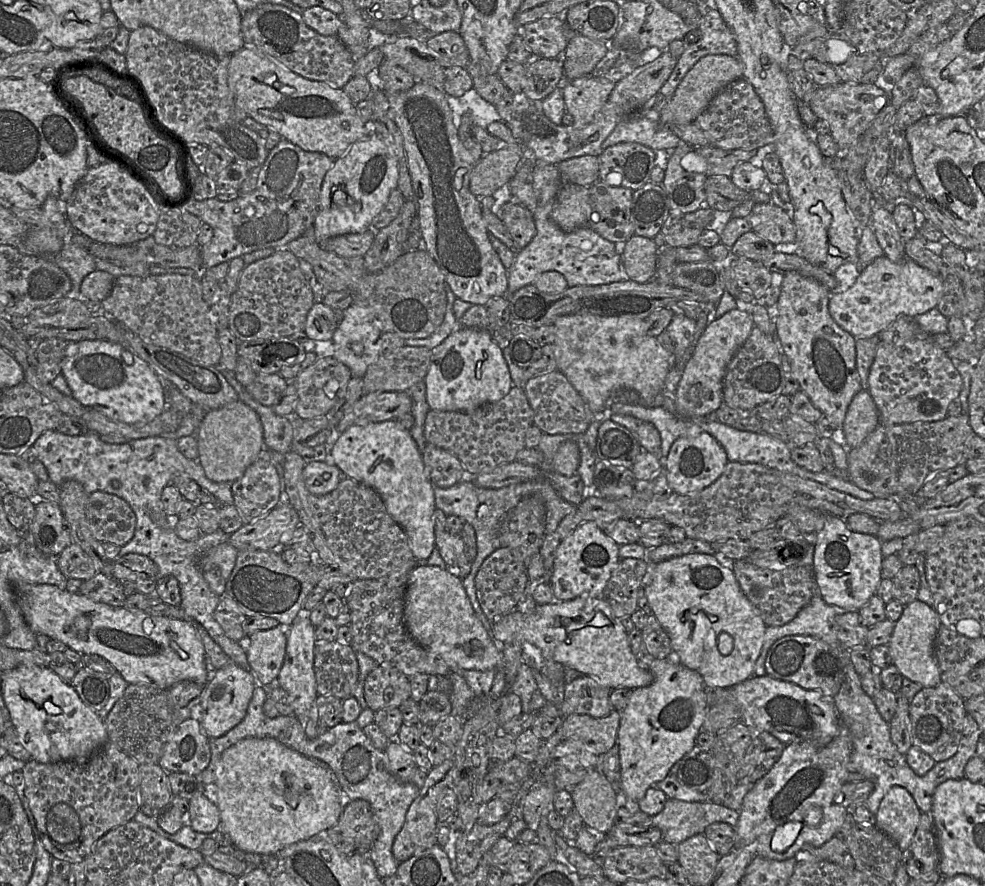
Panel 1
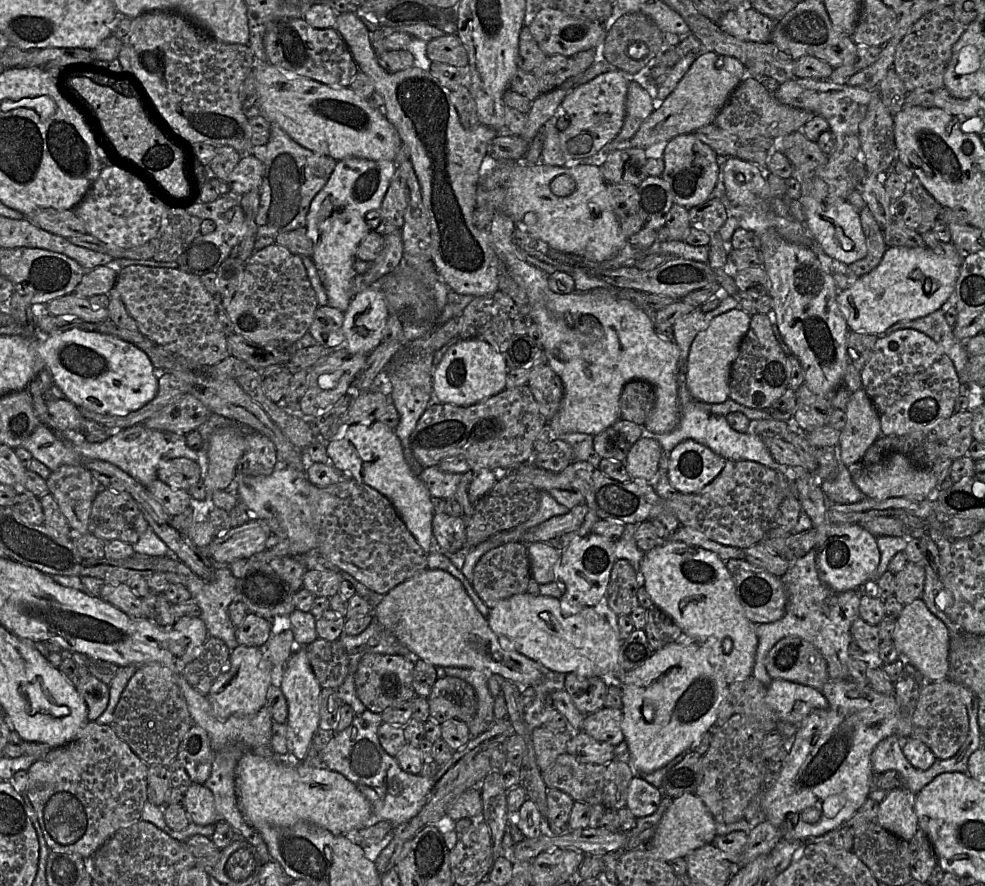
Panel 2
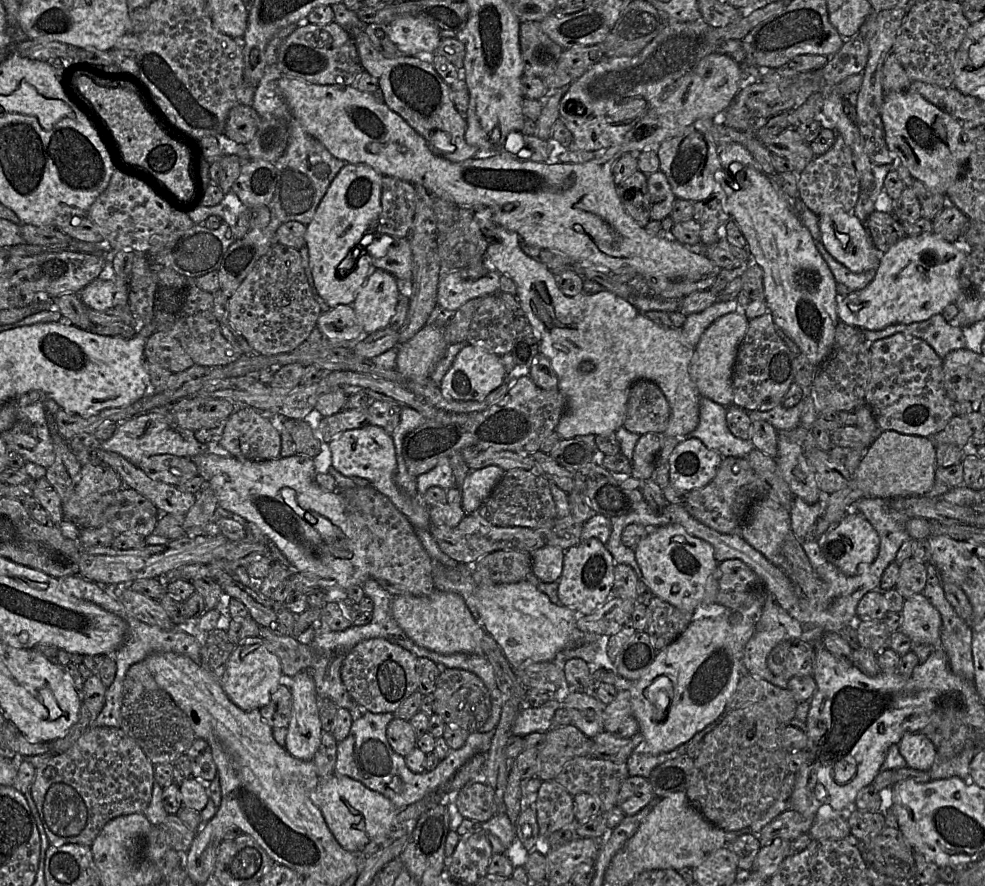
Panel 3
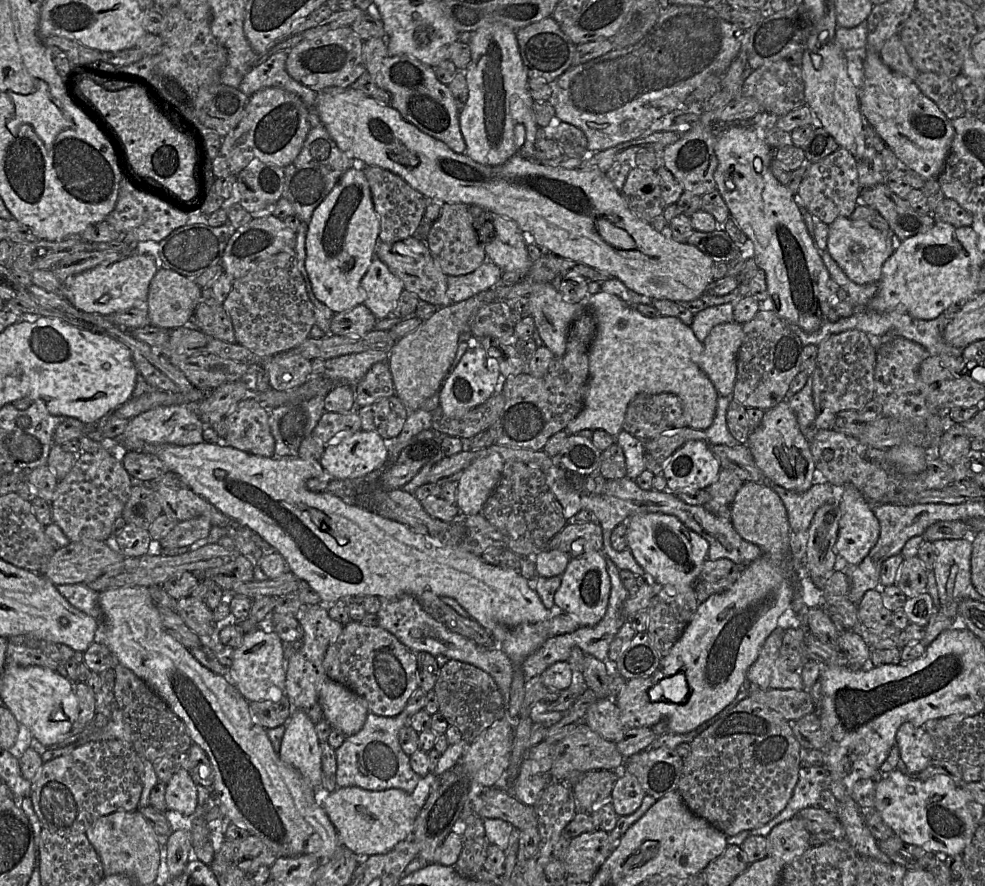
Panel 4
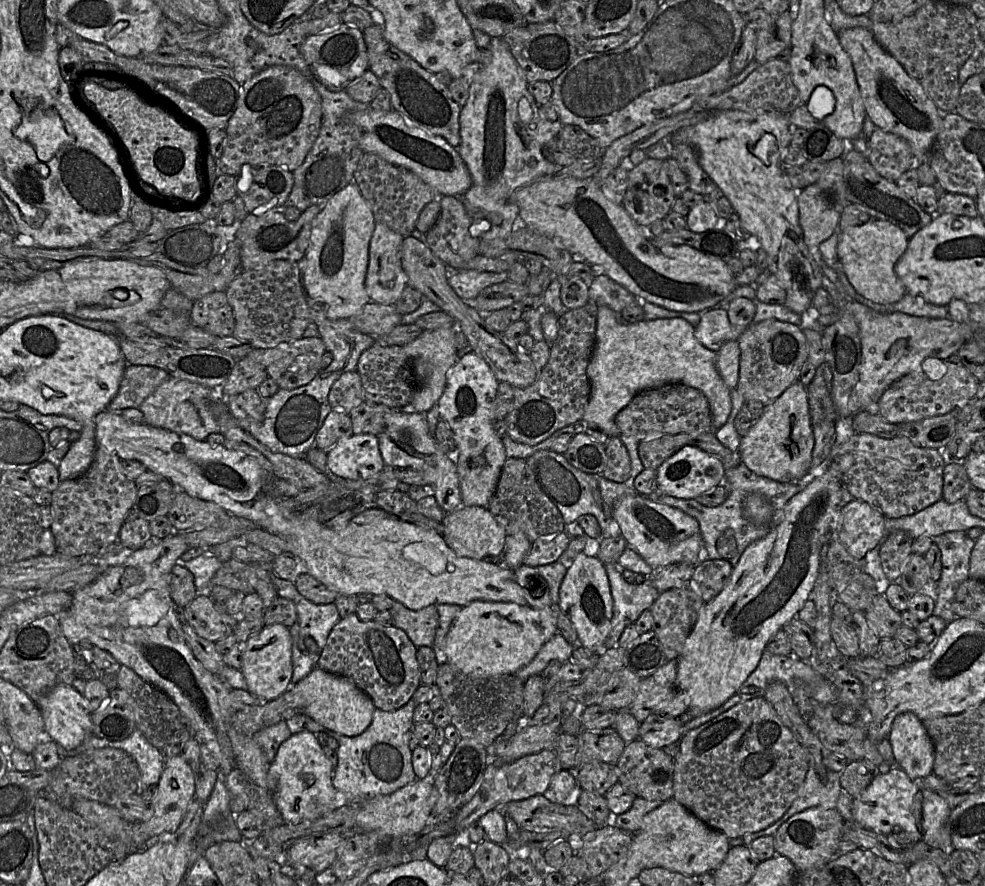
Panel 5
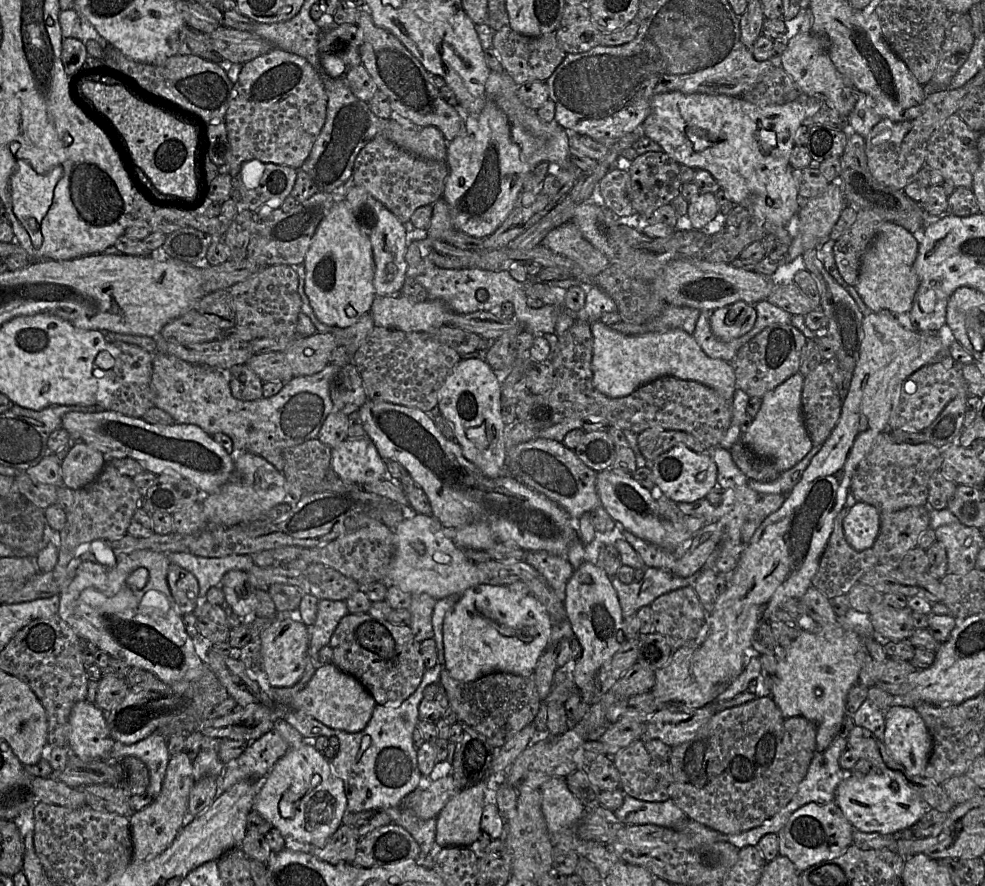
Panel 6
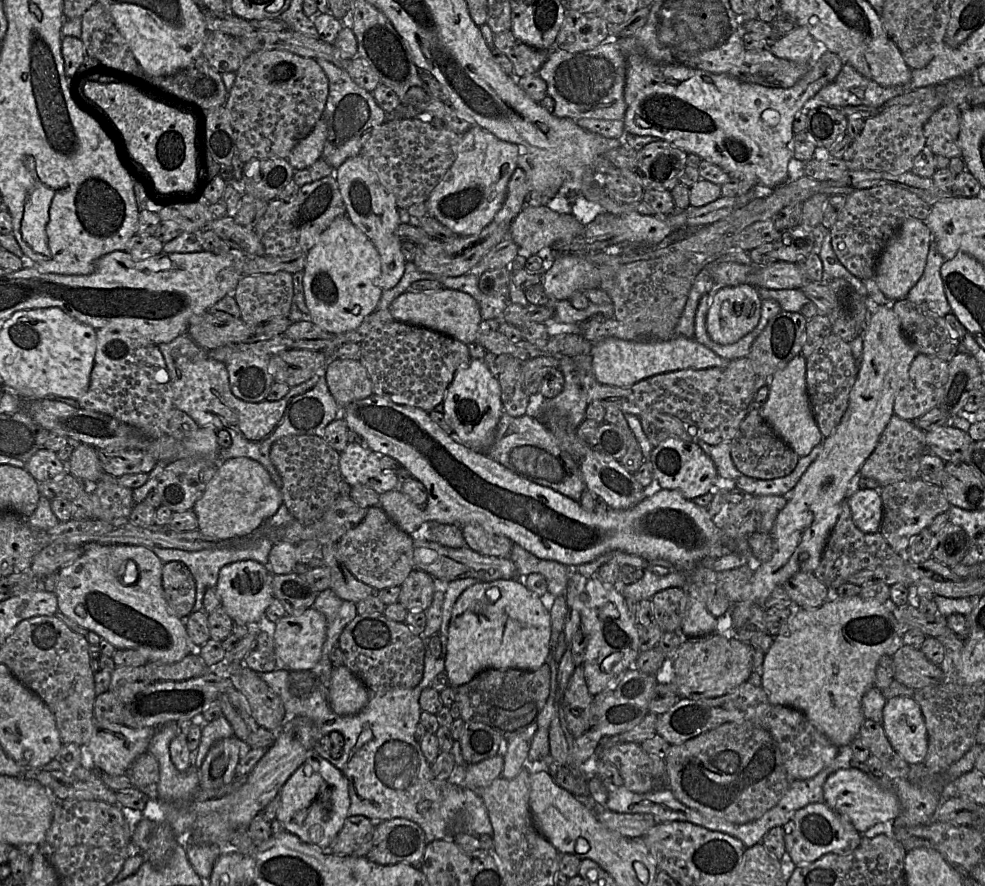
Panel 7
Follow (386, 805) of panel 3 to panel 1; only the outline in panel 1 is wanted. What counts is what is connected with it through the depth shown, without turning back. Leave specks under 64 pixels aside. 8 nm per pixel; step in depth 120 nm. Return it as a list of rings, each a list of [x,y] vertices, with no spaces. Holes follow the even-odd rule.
[[[270,737],[245,738],[224,750],[221,756],[216,781],[204,787],[205,790],[203,794],[209,797],[219,808],[221,814],[221,828],[231,837],[233,844],[242,851],[262,855],[277,854],[280,850],[291,844],[308,840],[316,835],[323,835],[328,829],[337,824],[343,807],[345,806],[345,799],[337,781],[335,781],[324,768],[316,764],[314,760]]]

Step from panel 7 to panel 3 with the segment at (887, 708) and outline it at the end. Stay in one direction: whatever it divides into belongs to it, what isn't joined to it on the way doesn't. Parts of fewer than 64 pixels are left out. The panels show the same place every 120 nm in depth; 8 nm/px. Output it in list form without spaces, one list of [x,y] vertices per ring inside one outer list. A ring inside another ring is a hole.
[[[922,732],[905,733],[899,742],[899,751],[908,768],[929,771],[937,762],[936,748]]]

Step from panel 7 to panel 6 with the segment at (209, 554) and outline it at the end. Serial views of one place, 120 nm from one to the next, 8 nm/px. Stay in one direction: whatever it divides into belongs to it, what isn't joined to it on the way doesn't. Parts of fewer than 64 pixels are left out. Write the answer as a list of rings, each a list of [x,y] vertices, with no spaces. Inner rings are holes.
[[[188,552],[167,553],[171,563],[175,563],[191,572],[198,581],[199,603],[205,601],[205,595],[212,586],[220,586],[224,575],[231,570],[248,571],[255,566],[252,555],[228,555],[208,558],[195,556]]]

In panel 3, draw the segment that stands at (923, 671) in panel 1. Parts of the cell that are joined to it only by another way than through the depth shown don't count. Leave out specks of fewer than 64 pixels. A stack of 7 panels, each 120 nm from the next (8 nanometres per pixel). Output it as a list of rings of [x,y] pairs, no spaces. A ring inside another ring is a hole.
[[[922,593],[907,598],[900,613],[902,621],[899,630],[915,644],[940,645],[941,616]]]

